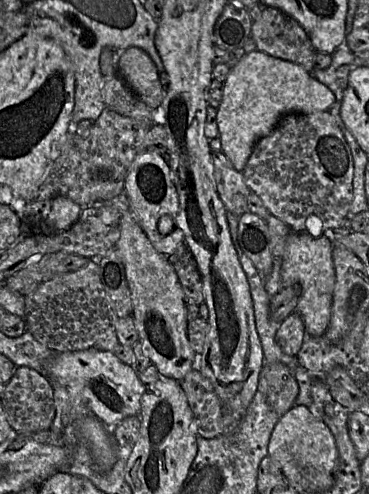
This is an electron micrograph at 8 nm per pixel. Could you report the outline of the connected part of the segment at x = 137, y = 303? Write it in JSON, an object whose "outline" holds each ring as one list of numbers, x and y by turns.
{"outline":[[125,194,106,205,116,208,120,214,120,237,115,246,121,258,129,285,134,320,144,349,160,377,180,382,197,365,198,354,193,350,187,336,188,319,186,301,178,277,166,256,157,252,131,212]]}

